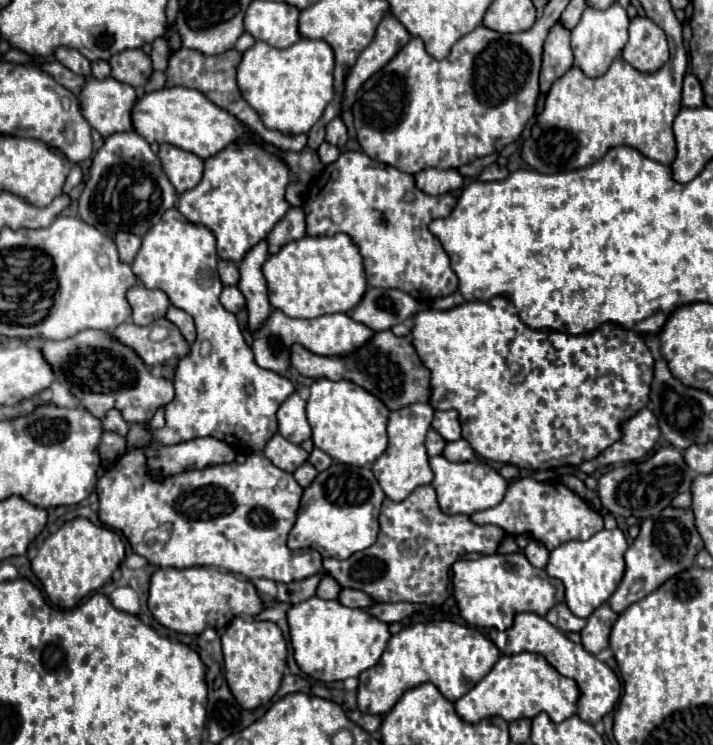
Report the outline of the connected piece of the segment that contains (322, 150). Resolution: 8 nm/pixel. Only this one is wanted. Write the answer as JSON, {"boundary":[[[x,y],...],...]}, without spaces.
{"boundary":[[[324,141],[324,143],[318,147],[318,155],[320,155],[320,161],[322,161],[324,165],[330,165],[330,163],[334,163],[334,161],[340,157],[340,149]]]}

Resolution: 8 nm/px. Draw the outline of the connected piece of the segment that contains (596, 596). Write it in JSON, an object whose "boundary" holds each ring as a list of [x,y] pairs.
{"boundary":[[[620,529],[598,531],[588,541],[568,541],[550,553],[546,573],[560,579],[566,587],[566,605],[576,617],[588,617],[596,607],[606,603],[616,591],[624,573],[624,553],[628,541]]]}

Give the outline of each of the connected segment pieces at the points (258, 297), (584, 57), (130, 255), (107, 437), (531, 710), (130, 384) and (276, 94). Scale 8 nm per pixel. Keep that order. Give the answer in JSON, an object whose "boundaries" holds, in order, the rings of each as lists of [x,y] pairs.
{"boundaries":[[[[262,239],[246,253],[246,257],[238,265],[240,267],[238,289],[246,297],[246,309],[250,315],[252,333],[260,331],[264,321],[272,313],[272,307],[268,303],[268,293],[266,293],[266,281],[262,275],[262,263],[266,261],[266,255],[268,255],[268,241]]],[[[612,3],[608,9],[586,7],[582,13],[580,23],[572,29],[572,51],[574,51],[574,65],[578,65],[588,77],[600,77],[608,71],[610,63],[620,55],[622,47],[628,39],[628,25],[630,19],[626,9],[618,3]]],[[[118,233],[116,235],[116,247],[118,247],[118,253],[120,253],[120,261],[130,265],[134,261],[136,253],[140,251],[140,243],[142,243],[142,239],[136,237],[136,235]]],[[[104,431],[98,449],[100,449],[102,461],[114,461],[118,455],[122,455],[126,451],[126,439],[116,435],[116,433]]],[[[518,653],[518,655],[502,655],[492,671],[464,697],[460,697],[454,707],[456,713],[468,721],[478,723],[484,717],[502,717],[504,721],[516,719],[532,719],[538,713],[548,713],[554,723],[562,723],[564,719],[576,713],[578,701],[578,685],[574,679],[560,675],[542,655],[538,653]]],[[[82,331],[62,341],[40,339],[40,349],[46,361],[54,367],[56,379],[98,419],[102,419],[108,409],[118,409],[128,423],[148,423],[158,407],[164,407],[174,399],[172,381],[154,377],[130,347],[118,343],[106,331]]],[[[302,37],[298,43],[278,49],[256,41],[236,69],[242,99],[260,115],[268,129],[280,133],[308,133],[334,97],[334,53],[326,41]]]]}

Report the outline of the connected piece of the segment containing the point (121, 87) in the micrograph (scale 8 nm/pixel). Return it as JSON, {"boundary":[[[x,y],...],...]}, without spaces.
{"boundary":[[[90,77],[78,93],[78,103],[84,119],[98,129],[102,137],[118,131],[130,131],[130,107],[138,91],[114,77]]]}

